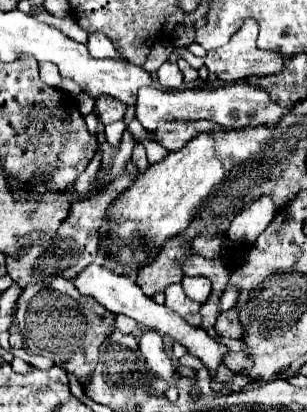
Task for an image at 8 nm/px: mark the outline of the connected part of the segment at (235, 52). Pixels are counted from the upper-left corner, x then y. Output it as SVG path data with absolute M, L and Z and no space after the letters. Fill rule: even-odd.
M252 21L244 23L244 27L224 47L208 51L208 55L204 59L204 65L222 83L236 83L236 81L242 81L250 75L270 75L270 73L280 71L280 63L284 61L284 55L276 55L274 51L260 51L256 47L256 37L258 37L256 23L252 23Z

